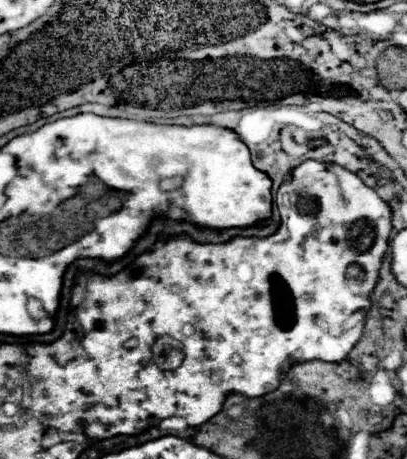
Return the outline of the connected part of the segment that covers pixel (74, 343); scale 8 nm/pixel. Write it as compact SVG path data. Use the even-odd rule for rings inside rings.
M305 160L305 162L301 162L301 164L299 164L299 166L295 166L295 168L293 168L293 170L291 170L291 180L289 180L289 182L283 182L283 184L281 184L281 186L279 186L279 190L277 190L277 196L275 196L275 204L277 204L277 210L279 210L279 216L281 216L281 222L279 222L279 228L277 228L277 232L273 232L273 234L271 234L271 236L267 236L267 238L243 238L243 236L235 236L235 238L231 238L231 240L227 240L227 242L221 242L221 244L199 244L199 242L193 242L193 240L191 240L191 238L189 238L189 236L187 236L187 234L179 234L179 236L171 236L171 238L157 238L157 242L155 242L155 244L153 244L153 248L151 248L151 250L149 250L149 252L145 252L145 254L139 254L139 256L135 256L135 258L133 258L133 262L131 262L131 264L129 264L129 266L127 266L127 268L123 268L123 270L121 270L121 272L117 272L117 274L113 274L113 276L101 276L101 274L89 274L89 272L79 272L79 274L77 274L77 276L75 276L75 284L73 284L73 288L71 288L71 308L73 308L73 312L71 312L71 314L69 314L69 322L67 322L67 326L65 326L65 332L63 332L63 334L61 334L61 336L59 336L59 338L57 338L57 340L55 340L55 342L51 342L51 344L39 344L39 342L31 342L31 344L29 344L29 346L27 346L27 350L25 350L25 348L23 348L23 346L21 346L21 344L17 344L17 366L19 366L19 368L21 368L21 370L23 370L23 372L29 372L29 376L31 376L31 380L33 380L33 384L35 384L35 390L41 390L41 392L39 392L39 394L43 394L43 392L45 392L45 390L49 390L49 386L69 386L69 402L65 402L65 400L61 400L61 402L59 402L59 400L53 400L53 404L55 404L55 406L53 406L53 412L51 412L51 416L57 416L57 418L53 418L53 420L51 420L51 418L49 418L49 424L53 424L53 426L51 426L51 428L55 428L55 430L57 430L57 432L81 432L81 434L85 434L85 436L87 436L87 438L89 438L89 440L103 440L103 438L111 438L111 436L117 436L117 434L139 434L139 432L141 432L141 428L143 428L143 424L149 424L149 426L151 426L151 424L157 424L157 422L159 422L159 420L163 420L163 418L169 418L169 416L181 416L181 418L185 418L185 420L187 420L187 424L189 424L189 426L201 426L201 424L205 424L205 422L207 422L207 420L209 420L209 418L213 418L213 416L215 416L215 414L217 414L217 412L219 412L219 410L221 410L221 406L223 406L223 400L225 400L225 396L227 396L227 394L231 394L231 392L239 392L239 394L245 394L245 396L249 396L249 398L257 398L257 396L263 396L263 394L267 394L267 392L273 392L273 390L275 390L275 388L277 388L277 386L279 386L279 384L281 384L281 378L283 378L283 374L285 374L285 372L287 372L287 370L289 370L289 368L291 368L291 366L293 366L293 364L297 364L297 362L307 362L307 360L325 360L325 362L341 362L341 360L345 360L345 358L347 358L347 354L349 354L349 352L351 352L351 348L353 348L353 346L355 346L355 342L357 342L357 340L359 340L359 338L361 338L361 332L363 332L363 324L365 324L365 322L363 322L363 318L365 318L365 314L367 314L367 310L369 310L369 308L371 308L371 292L373 292L373 288L375 288L375 284L377 284L377 278L379 278L379 268L381 268L381 262L383 262L383 256L385 256L385 252L387 252L387 246L389 246L389 236L391 236L391 208L389 208L389 204L387 204L387 202L385 202L385 200L381 200L381 196L379 196L379 194L377 194L377 192L375 192L375 190L373 190L373 188L369 188L369 186L367 186L367 184L363 184L363 180L361 180L361 178L359 178L359 176L357 176L357 174L353 174L353 172L349 172L349 170L347 170L347 168L343 168L343 166L339 166L339 164L323 164L323 162L317 162L317 160ZM359 310L361 310L361 332L357 332L357 330L349 330L349 328L347 328L347 326L345 326L345 322L347 322L347 320L349 320L349 316L351 316L351 314L355 314L355 312L359 312ZM159 336L171 336L171 338L175 338L175 340L179 340L179 342L181 342L181 344L183 344L183 354L185 354L185 358L183 358L183 362L181 362L181 366L179 366L179 368L175 368L175 370L161 370L161 368L157 368L157 364L155 364L155 362L153 362L153 358L151 358L151 344L153 344L153 342L155 342L155 340L157 340L157 338L159 338Z

